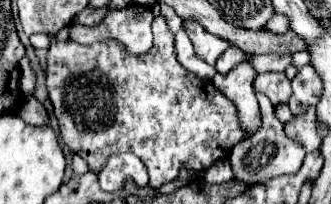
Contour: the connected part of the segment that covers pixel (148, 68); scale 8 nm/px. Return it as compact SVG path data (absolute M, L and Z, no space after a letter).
M155 16L152 22L153 46L147 54L133 58L125 54L115 42L81 46L77 42L53 40L47 54L47 90L59 120L61 140L79 154L91 172L101 172L107 158L119 152L133 152L143 160L149 172L149 186L157 188L179 176L181 168L203 172L217 160L225 160L233 146L245 140L245 128L241 126L237 106L221 94L211 80L203 80L177 60L173 34L163 18Z

